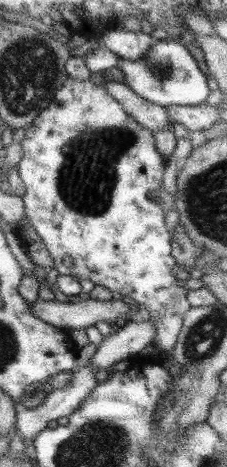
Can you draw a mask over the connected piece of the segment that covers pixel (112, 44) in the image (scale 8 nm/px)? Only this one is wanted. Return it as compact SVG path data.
M112 27L102 32L100 41L119 58L141 60L151 50L155 39L147 28L132 32L123 27Z

